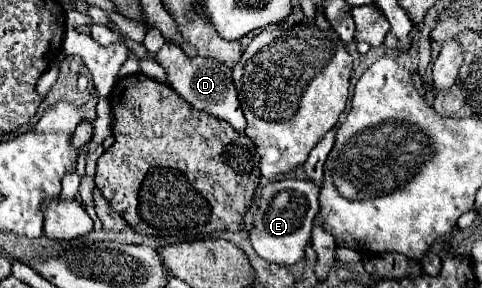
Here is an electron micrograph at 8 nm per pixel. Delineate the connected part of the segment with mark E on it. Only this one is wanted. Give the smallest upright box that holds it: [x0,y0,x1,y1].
[249,180,319,264]

